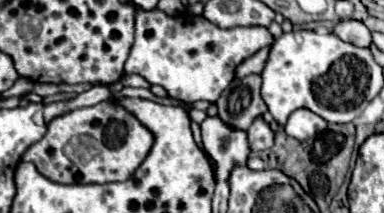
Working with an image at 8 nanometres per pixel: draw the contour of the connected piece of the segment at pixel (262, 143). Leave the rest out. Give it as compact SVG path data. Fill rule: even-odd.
M258 117L258 119L254 119L254 123L248 127L248 139L250 139L252 151L270 149L270 147L274 145L274 131L272 131L270 125L264 121L264 117Z

